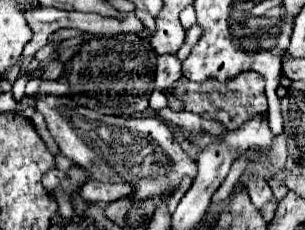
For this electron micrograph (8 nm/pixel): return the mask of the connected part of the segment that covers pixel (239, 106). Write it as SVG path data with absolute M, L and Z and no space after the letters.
M243 72L243 74L239 74L237 78L233 78L229 82L207 80L203 84L197 84L197 82L183 80L183 82L179 82L173 96L185 102L185 110L197 112L203 118L219 120L219 122L223 122L227 126L227 130L235 130L243 122L247 122L249 118L253 118L257 114L265 114L265 110L267 110L265 80L257 72Z

